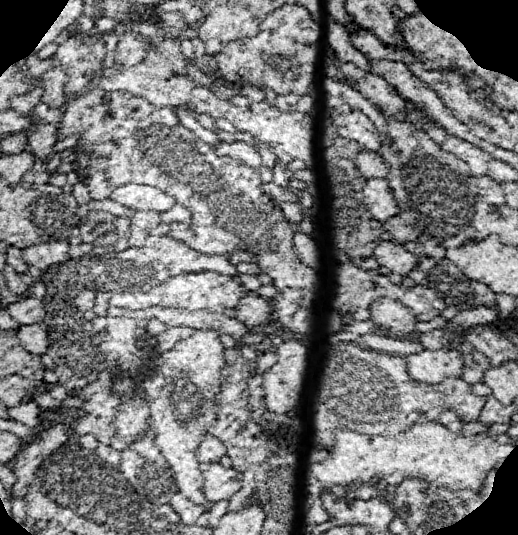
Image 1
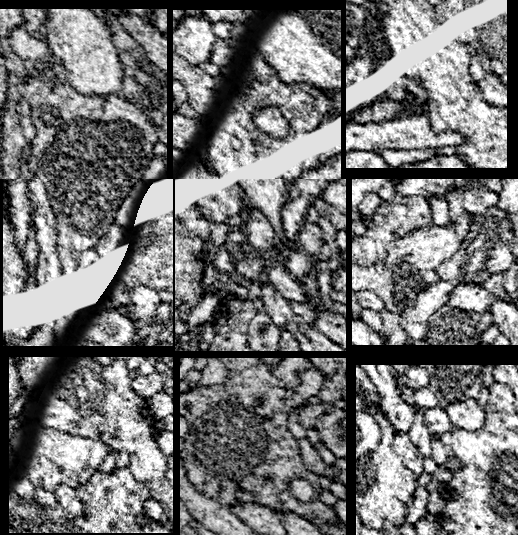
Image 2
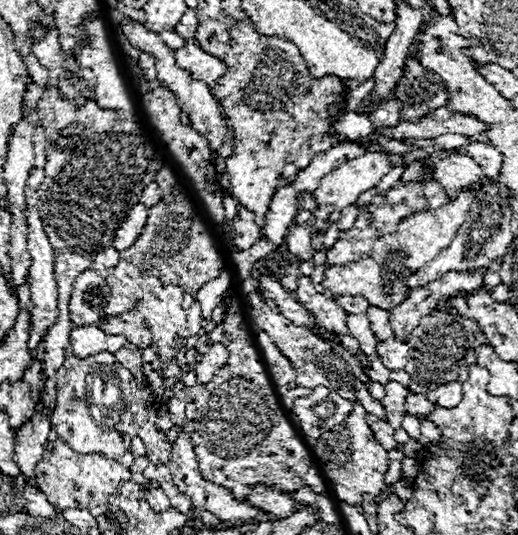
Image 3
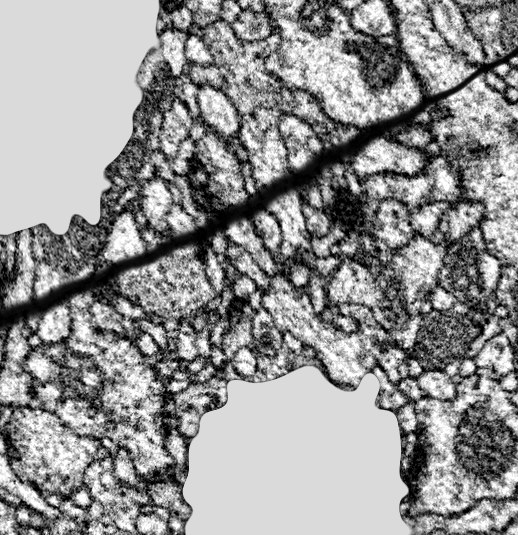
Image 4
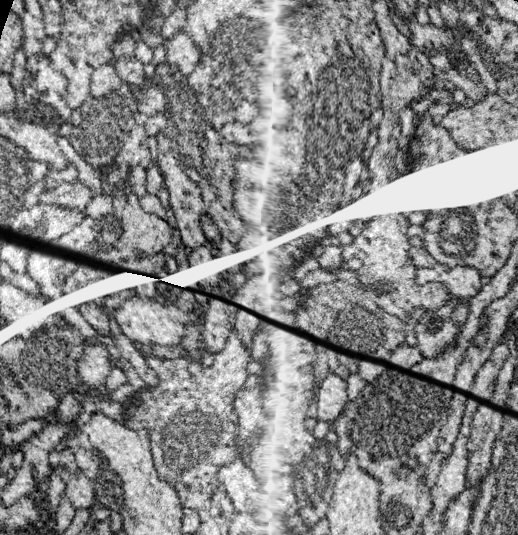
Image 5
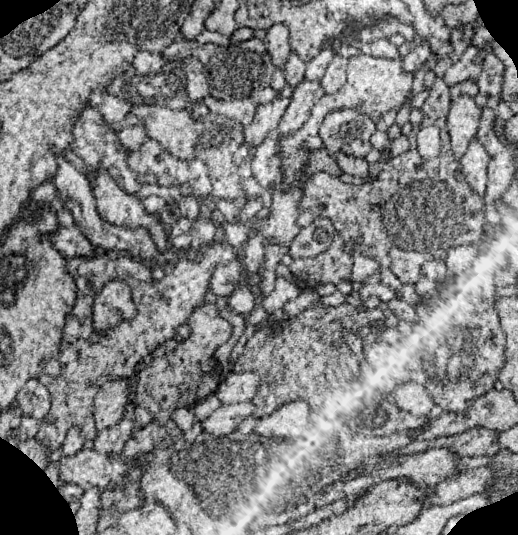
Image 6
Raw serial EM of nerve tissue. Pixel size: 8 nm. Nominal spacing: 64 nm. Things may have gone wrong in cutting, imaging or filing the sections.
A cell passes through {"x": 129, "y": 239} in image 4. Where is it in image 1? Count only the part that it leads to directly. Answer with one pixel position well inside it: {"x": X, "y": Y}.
{"x": 378, "y": 201}

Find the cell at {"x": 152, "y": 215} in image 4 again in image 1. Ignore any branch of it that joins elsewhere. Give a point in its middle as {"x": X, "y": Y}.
{"x": 392, "y": 256}

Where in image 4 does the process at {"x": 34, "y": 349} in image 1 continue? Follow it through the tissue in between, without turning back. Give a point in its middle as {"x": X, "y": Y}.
{"x": 437, "y": 386}

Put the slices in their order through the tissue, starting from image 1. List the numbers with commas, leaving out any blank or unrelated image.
1, 5, 3, 2, 6, 4

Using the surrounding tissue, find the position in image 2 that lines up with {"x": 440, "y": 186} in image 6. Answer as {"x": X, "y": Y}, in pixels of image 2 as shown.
{"x": 247, "y": 473}

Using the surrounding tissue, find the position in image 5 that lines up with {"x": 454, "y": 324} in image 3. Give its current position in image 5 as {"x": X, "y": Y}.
{"x": 85, "y": 156}

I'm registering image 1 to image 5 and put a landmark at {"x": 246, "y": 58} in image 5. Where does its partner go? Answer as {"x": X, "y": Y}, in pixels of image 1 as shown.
{"x": 78, "y": 211}

